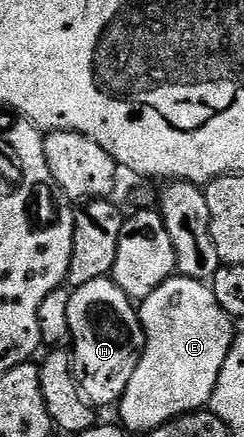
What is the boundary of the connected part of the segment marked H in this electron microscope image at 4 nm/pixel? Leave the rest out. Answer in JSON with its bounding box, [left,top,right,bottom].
[67,277,145,406]

